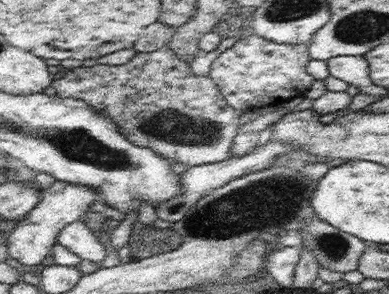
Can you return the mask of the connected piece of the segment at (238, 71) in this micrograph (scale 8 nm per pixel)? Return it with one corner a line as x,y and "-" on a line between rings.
249,33
213,60
209,76
219,86
226,102
241,114
305,96
316,80
306,68
311,60
308,44
275,43
259,34

